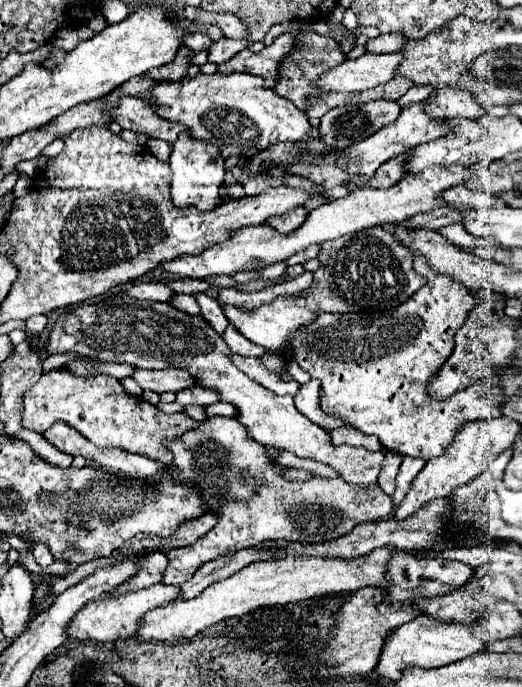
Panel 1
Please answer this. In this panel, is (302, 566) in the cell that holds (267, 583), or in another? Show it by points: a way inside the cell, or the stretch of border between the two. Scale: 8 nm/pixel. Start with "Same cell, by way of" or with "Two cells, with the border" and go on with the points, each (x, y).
Same cell, by way of (280, 578)

